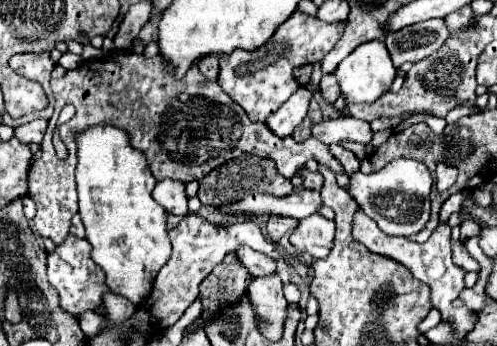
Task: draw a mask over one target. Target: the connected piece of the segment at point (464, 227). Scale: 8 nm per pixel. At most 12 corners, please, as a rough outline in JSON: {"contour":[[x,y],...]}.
{"contour":[[462,209],[461,237],[479,235],[481,227],[471,219],[471,213]]}

